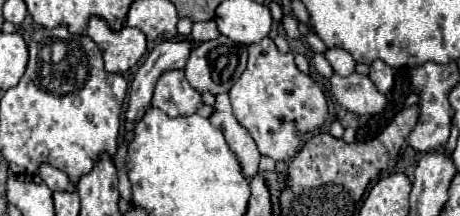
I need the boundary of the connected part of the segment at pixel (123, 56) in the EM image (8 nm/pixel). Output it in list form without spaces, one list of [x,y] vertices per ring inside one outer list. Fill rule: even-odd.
[[[91,17],[87,25],[87,35],[97,43],[105,59],[105,69],[109,73],[121,73],[131,69],[147,51],[145,35],[139,29],[123,27],[113,31],[109,23],[101,17]]]

